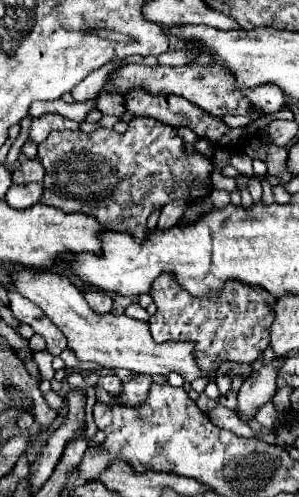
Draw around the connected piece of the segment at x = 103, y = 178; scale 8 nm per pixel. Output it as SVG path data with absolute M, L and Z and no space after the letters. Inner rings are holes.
M134 117L128 123L128 131L118 135L112 129L98 129L94 133L84 131L52 131L40 145L38 157L44 165L44 195L40 203L62 209L66 213L84 213L100 221L104 229L128 231L136 241L144 241L148 235L146 219L152 209L164 207L170 201L194 201L210 193L210 173L214 169L212 161L204 155L186 155L184 141L178 133L152 117Z

